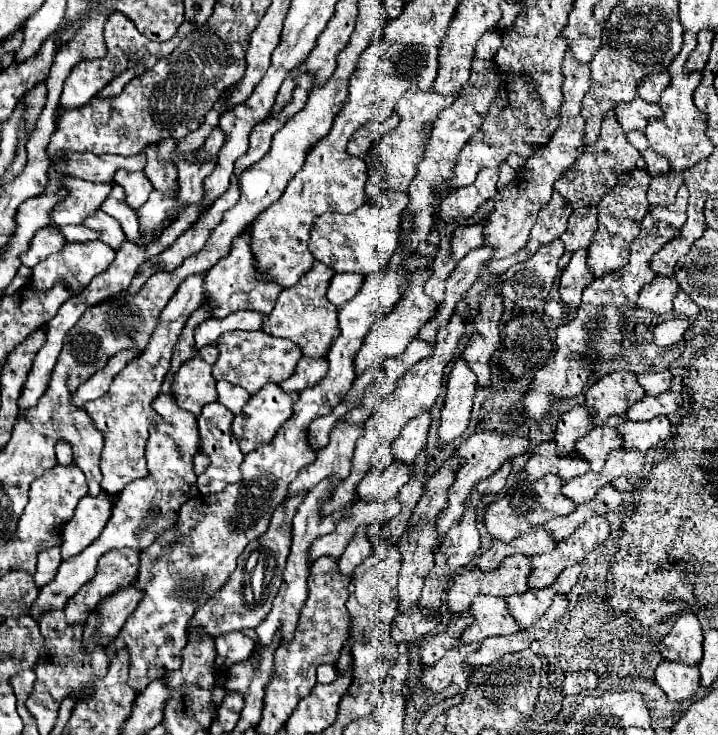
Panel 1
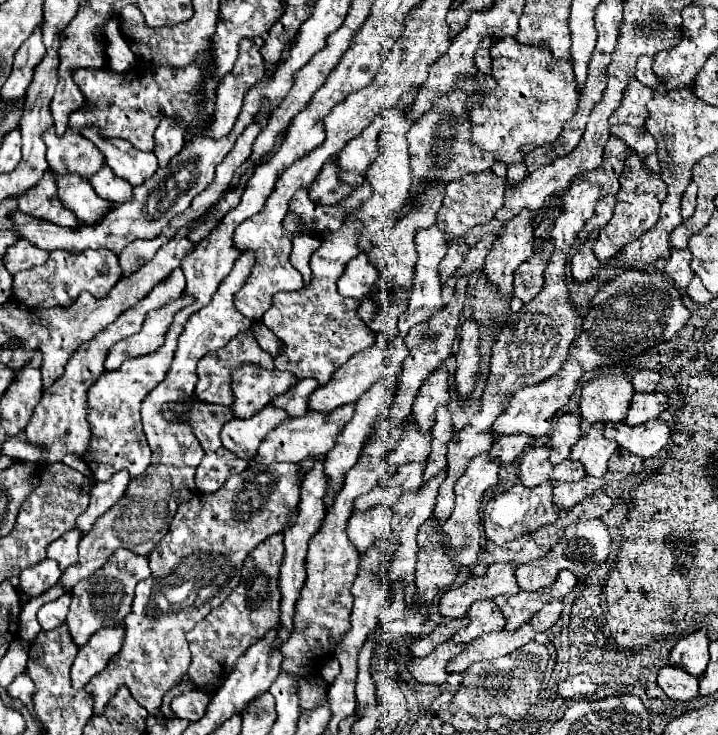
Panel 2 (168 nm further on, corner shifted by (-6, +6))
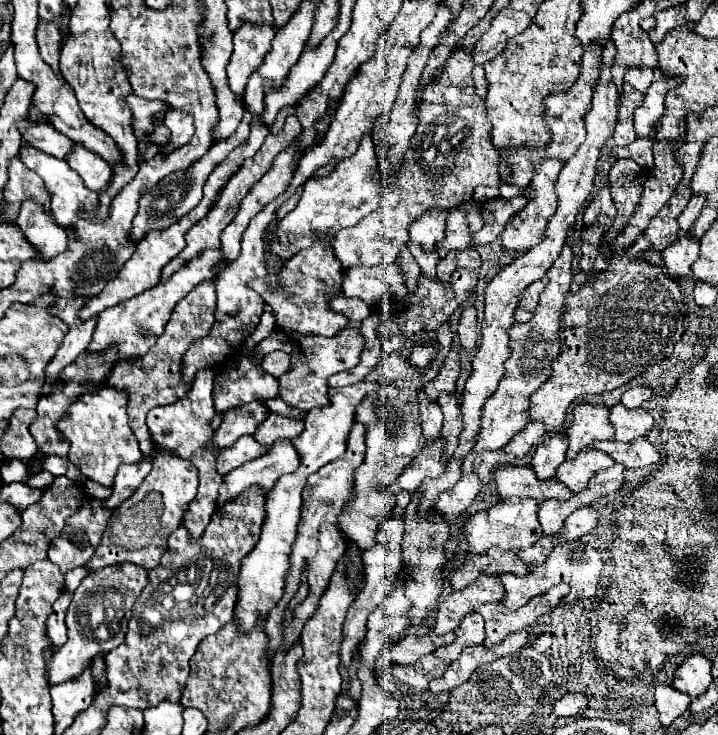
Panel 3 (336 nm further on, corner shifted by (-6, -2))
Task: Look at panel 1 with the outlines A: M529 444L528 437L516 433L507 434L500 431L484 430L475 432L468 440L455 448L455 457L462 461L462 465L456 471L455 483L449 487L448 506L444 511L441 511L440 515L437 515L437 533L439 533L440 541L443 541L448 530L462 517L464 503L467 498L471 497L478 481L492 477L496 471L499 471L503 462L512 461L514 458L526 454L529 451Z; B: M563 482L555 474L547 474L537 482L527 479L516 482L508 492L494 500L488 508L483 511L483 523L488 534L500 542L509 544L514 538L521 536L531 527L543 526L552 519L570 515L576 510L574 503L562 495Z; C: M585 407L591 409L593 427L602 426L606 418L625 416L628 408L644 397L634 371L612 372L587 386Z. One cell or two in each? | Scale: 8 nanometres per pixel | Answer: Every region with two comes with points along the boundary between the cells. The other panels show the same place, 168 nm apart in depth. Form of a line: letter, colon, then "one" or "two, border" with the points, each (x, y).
A: one
B: one
C: one

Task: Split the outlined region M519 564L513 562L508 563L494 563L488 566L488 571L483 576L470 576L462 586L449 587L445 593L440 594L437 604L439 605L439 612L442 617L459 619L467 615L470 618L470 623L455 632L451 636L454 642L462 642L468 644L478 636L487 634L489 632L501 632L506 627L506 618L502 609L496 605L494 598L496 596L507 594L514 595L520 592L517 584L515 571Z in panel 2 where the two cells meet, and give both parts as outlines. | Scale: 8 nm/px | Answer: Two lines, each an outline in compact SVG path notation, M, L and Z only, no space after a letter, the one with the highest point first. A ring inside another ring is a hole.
M494 563L483 576L470 576L462 586L449 587L440 594L437 604L442 617L459 619L467 615L476 601L494 599L496 596L520 592L515 571L519 564Z
M495 600L474 602L467 612L470 623L451 636L454 642L468 644L478 636L489 632L501 632L506 627L506 618Z

